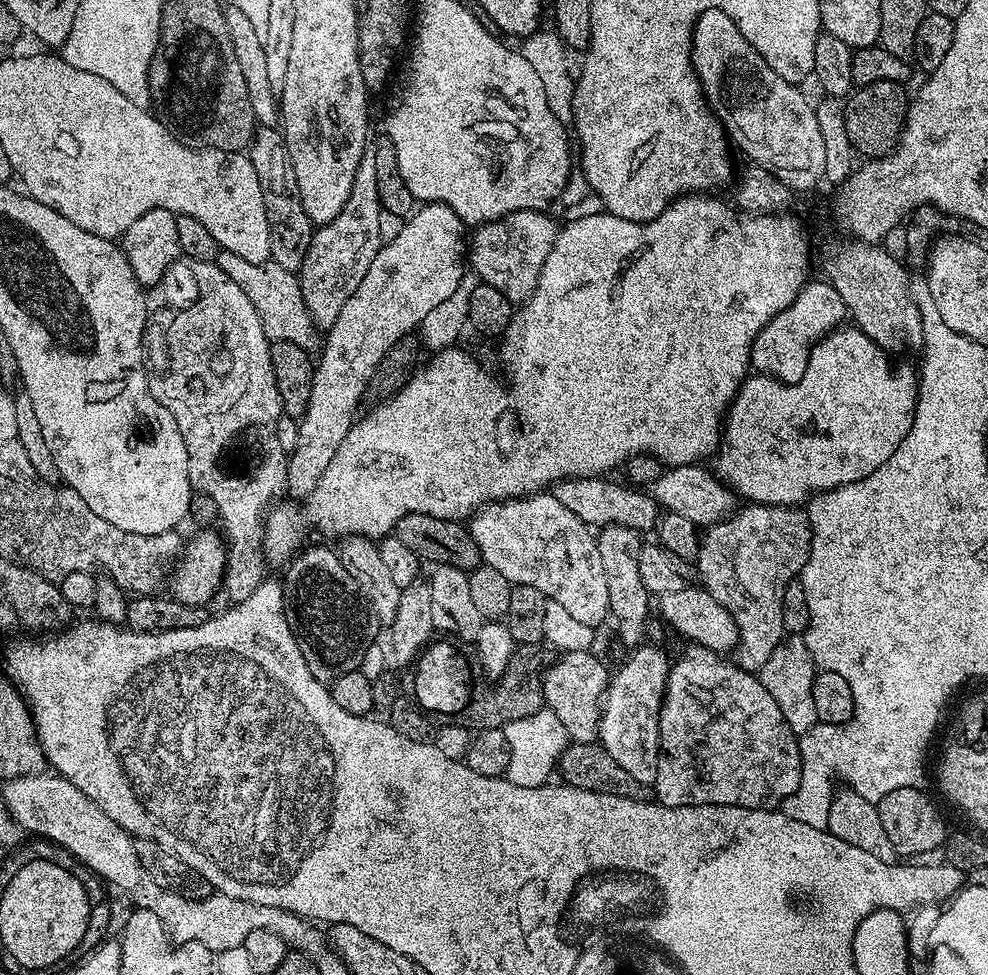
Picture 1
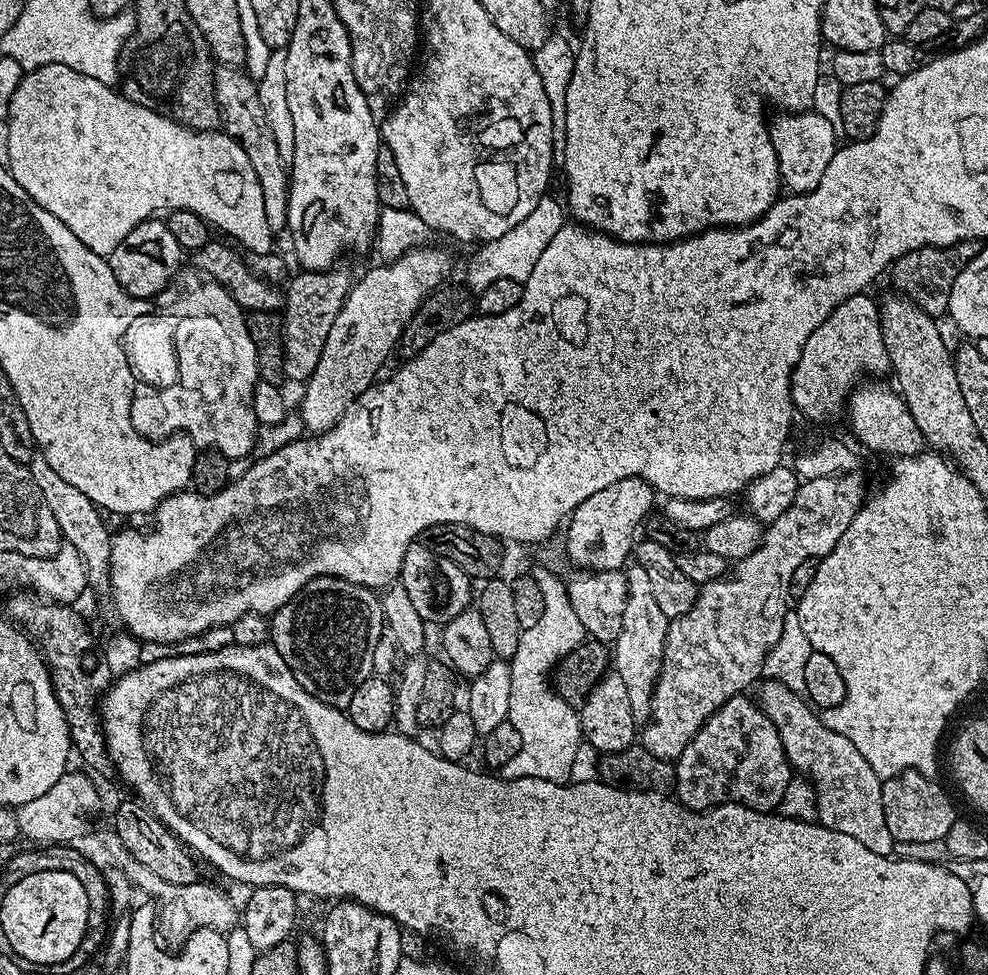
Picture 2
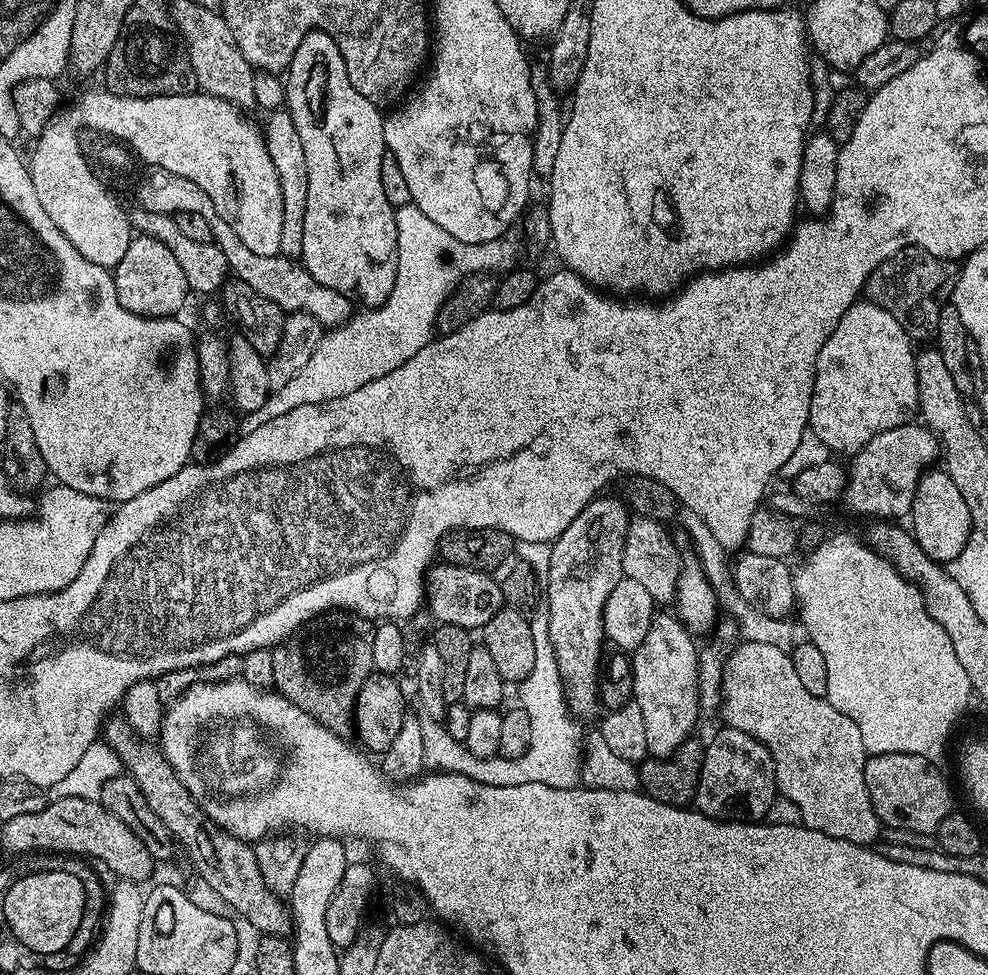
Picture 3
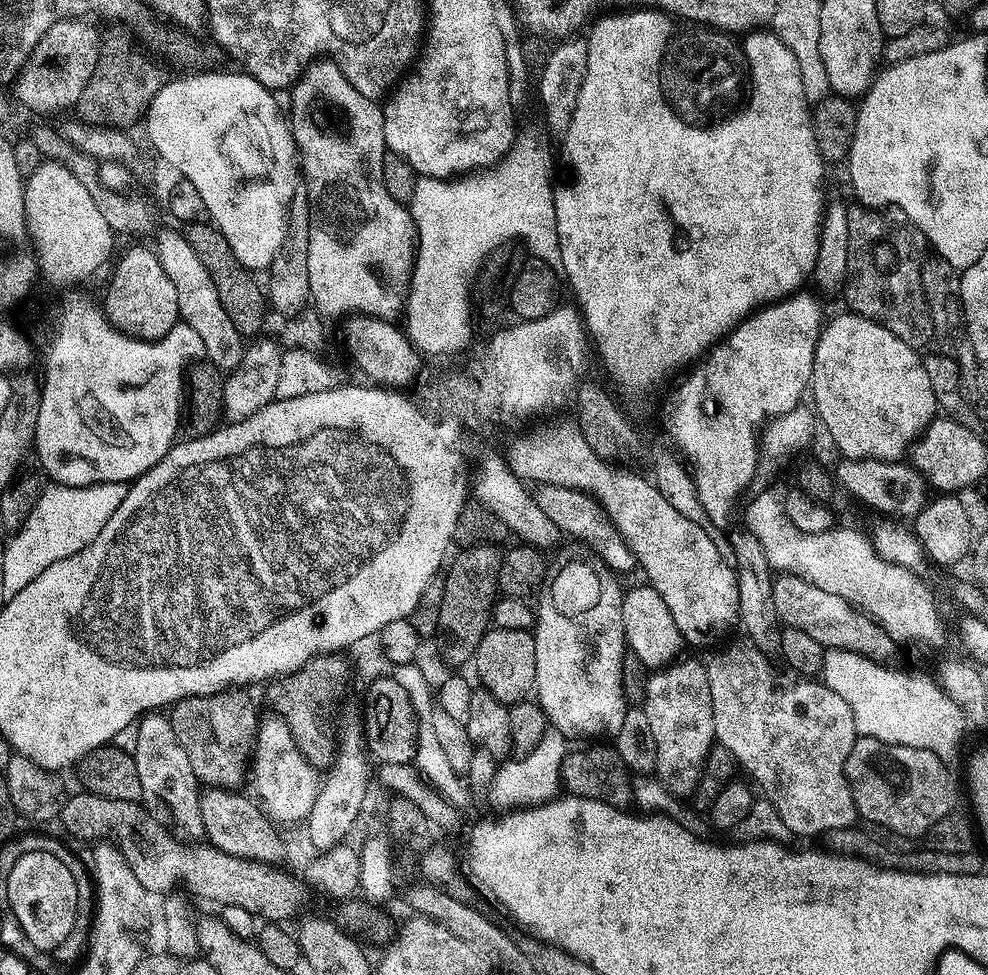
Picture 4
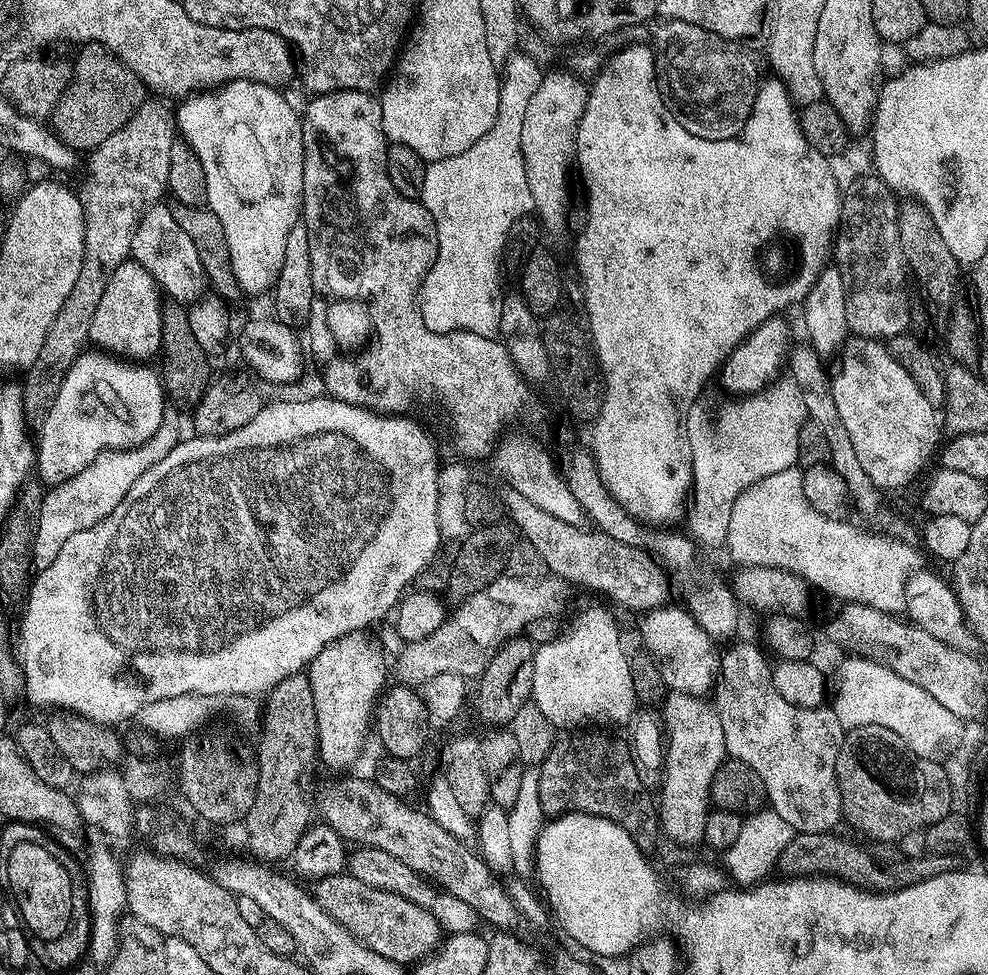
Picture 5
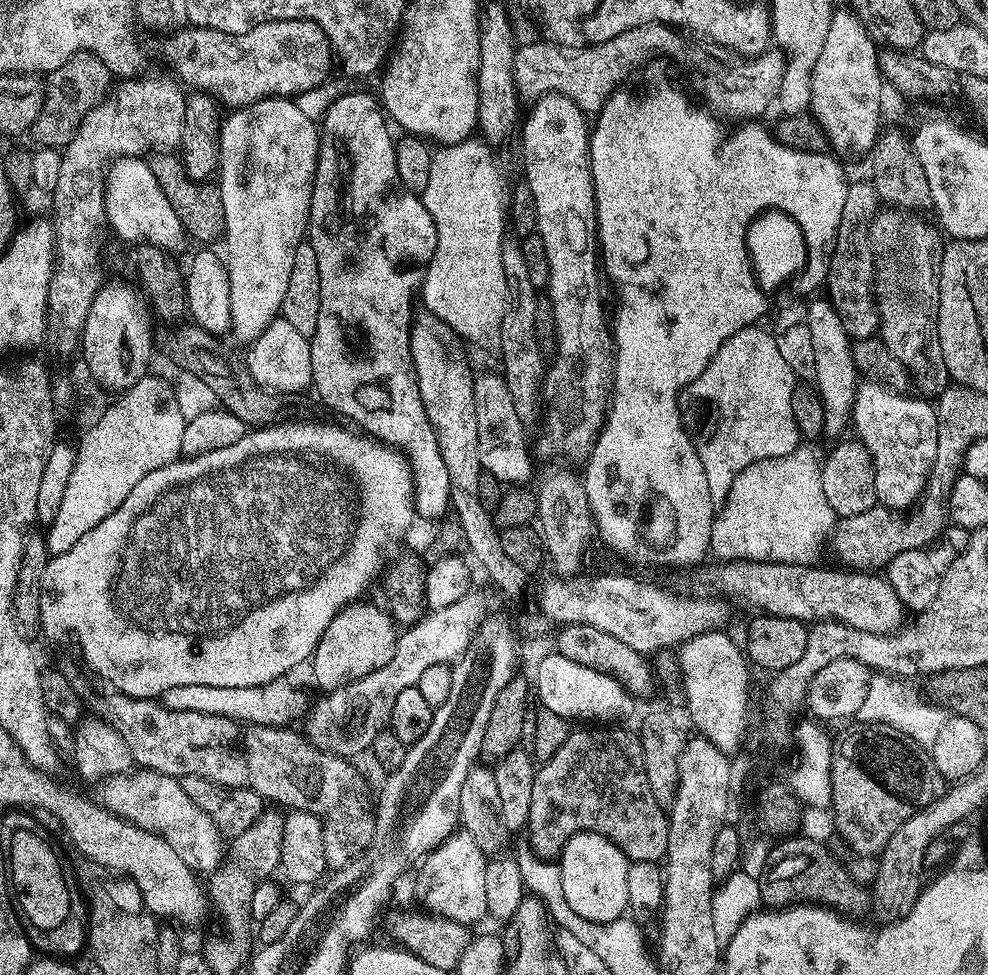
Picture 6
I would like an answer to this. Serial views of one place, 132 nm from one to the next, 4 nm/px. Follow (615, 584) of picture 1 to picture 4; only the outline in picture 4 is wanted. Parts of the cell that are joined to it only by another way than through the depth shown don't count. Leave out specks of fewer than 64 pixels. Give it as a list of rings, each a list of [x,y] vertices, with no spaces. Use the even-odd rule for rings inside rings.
[[[682,659],[655,669],[649,675],[642,707],[650,721],[650,734],[654,734],[656,779],[676,797],[688,798],[696,789],[707,754],[716,743],[716,735],[707,667],[696,660]]]

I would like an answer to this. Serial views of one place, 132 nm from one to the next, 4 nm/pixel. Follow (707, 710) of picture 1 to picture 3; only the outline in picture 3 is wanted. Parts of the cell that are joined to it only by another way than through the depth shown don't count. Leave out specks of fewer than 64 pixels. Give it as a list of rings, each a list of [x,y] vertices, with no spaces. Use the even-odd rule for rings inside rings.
[[[721,727],[721,732],[712,741],[704,744],[701,774],[698,778],[696,796],[694,799],[695,811],[703,816],[715,820],[739,820],[741,822],[760,822],[765,819],[770,806],[778,799],[776,786],[776,771],[772,755],[758,738],[746,734],[737,728]]]

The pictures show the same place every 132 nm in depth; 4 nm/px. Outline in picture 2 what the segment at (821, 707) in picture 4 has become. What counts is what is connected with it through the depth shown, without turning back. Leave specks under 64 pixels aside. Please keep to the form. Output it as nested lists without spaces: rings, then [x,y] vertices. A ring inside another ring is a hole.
[[[775,678],[766,680],[759,685],[759,688],[761,687],[760,696],[758,695],[760,709],[767,714],[770,722],[774,722],[774,726],[782,738],[786,758],[792,764],[793,769],[816,791],[816,820],[818,823],[823,828],[838,830],[838,834],[850,834],[850,838],[862,842],[862,846],[866,846],[866,850],[874,850],[874,854],[892,856],[894,841],[890,829],[886,827],[886,810],[882,810],[882,790],[880,789],[882,781],[878,774],[874,774],[874,770],[870,770],[870,762],[866,762],[866,758],[862,758],[858,746],[854,746],[854,742],[850,742],[850,738],[846,738],[846,734],[838,734],[836,729],[828,727],[822,719],[821,713],[799,691],[788,688],[782,681]]]

